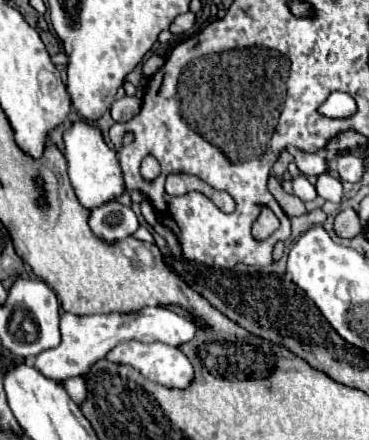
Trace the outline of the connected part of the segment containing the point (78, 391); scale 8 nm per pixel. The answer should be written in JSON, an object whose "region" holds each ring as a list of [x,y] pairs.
{"region":[[[67,378],[61,382],[65,386],[65,390],[69,392],[69,396],[81,404],[85,400],[85,380],[83,378]]]}

